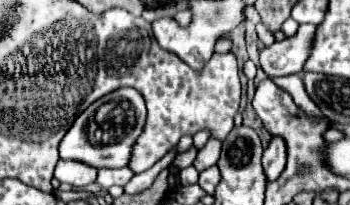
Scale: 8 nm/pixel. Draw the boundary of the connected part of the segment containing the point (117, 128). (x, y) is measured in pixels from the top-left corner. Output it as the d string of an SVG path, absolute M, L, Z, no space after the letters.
M120 88L114 94L102 96L98 102L88 106L70 126L62 138L58 152L62 160L78 160L96 170L100 168L122 168L128 166L132 156L132 146L142 134L146 120L146 104L138 90Z

